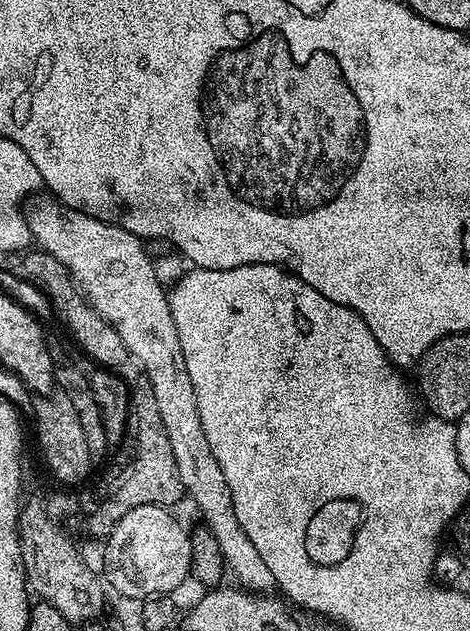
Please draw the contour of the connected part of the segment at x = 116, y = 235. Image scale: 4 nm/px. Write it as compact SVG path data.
M46 196L35 199L40 201L32 200L31 210L28 208L25 213L32 242L42 252L53 255L53 259L65 263L83 297L95 308L97 315L101 315L101 319L109 322L113 331L121 335L121 343L125 343L128 354L139 360L139 365L143 368L140 369L142 376L149 379L153 395L157 398L157 411L161 411L161 423L165 423L169 447L173 447L173 459L177 459L177 475L183 484L184 494L195 500L195 505L203 516L202 524L207 526L217 539L226 572L230 576L231 573L235 576L234 584L253 593L270 594L276 588L273 571L269 571L265 559L261 559L261 551L257 551L257 547L253 547L252 541L249 540L249 535L245 535L233 511L233 495L229 491L229 483L225 483L225 475L221 475L221 467L209 447L209 439L205 439L197 407L197 395L193 391L193 383L185 367L185 355L181 355L181 338L177 335L177 323L173 323L171 302L165 296L165 289L159 286L159 273L155 270L146 247L143 246L146 245L144 238L125 231L114 221L102 221L91 217L79 209L63 204L54 196Z

